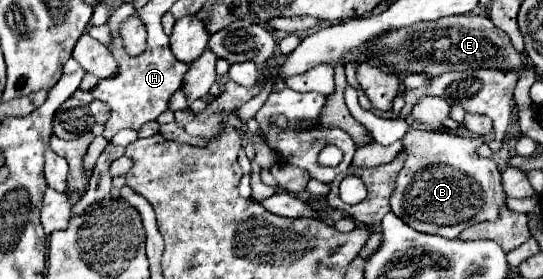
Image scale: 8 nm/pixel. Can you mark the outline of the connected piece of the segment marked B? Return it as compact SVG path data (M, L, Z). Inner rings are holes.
M410 126L402 136L402 150L406 152L404 168L396 178L396 192L392 194L392 212L402 218L410 228L416 228L424 234L434 234L442 238L458 238L458 234L484 220L498 220L502 204L506 206L506 194L498 194L502 188L500 170L492 158L482 158L478 154L480 138L456 136L456 134L430 134L426 130L414 130Z

